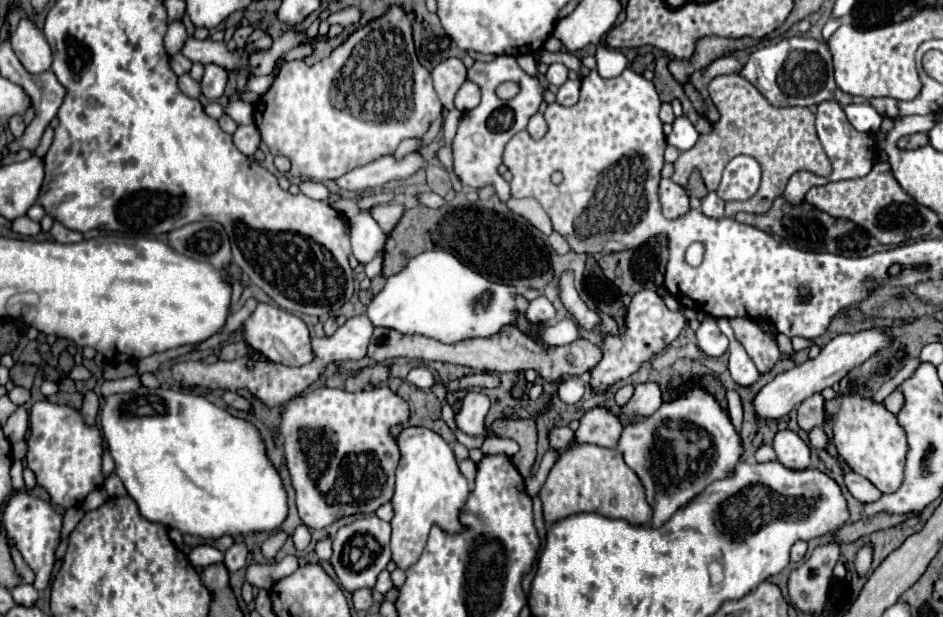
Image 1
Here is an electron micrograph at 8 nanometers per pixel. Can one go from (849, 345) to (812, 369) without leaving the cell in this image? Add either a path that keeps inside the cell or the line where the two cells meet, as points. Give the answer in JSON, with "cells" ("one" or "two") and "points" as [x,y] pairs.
{"cells":"one","points":[[831,359]]}

